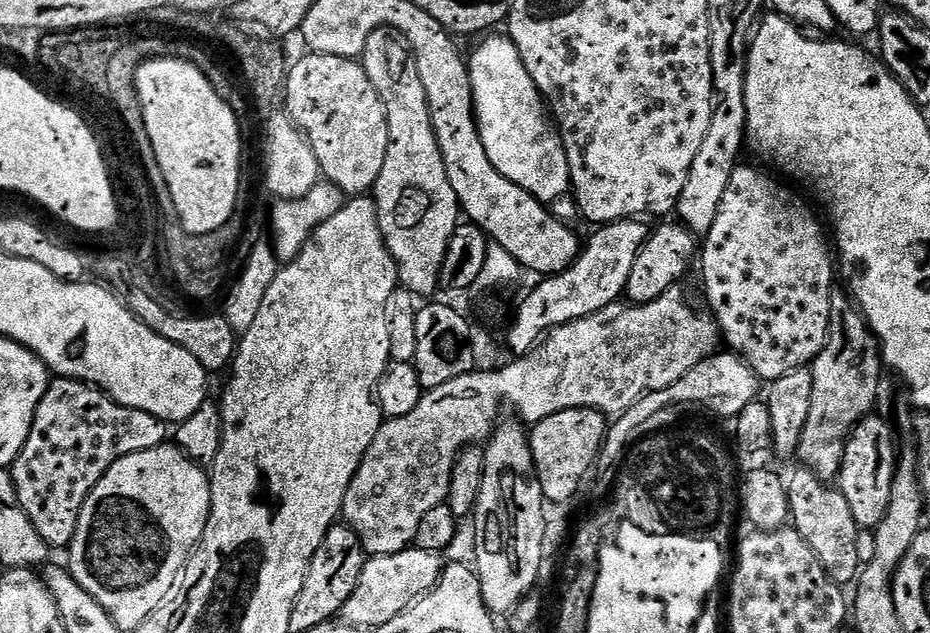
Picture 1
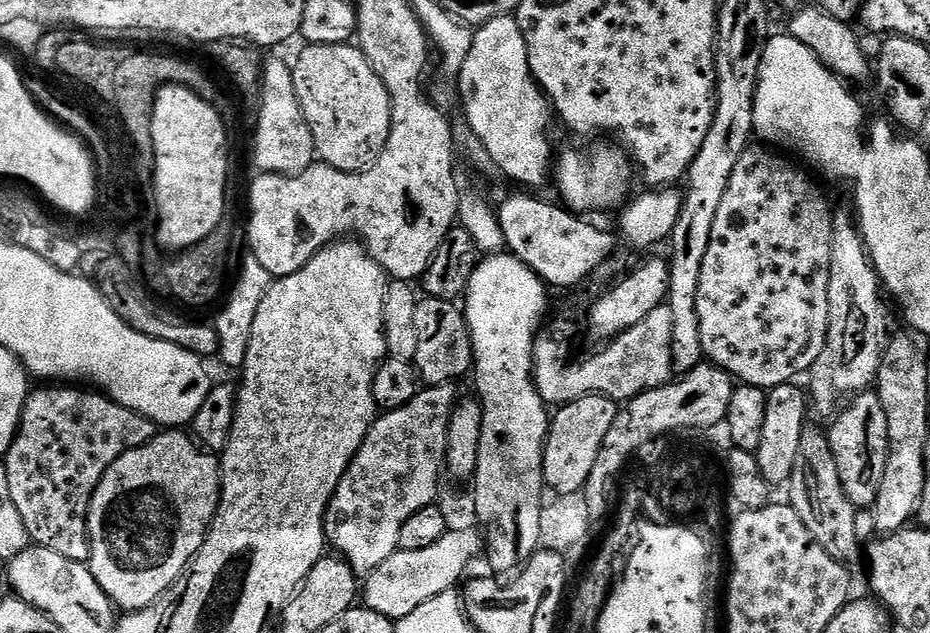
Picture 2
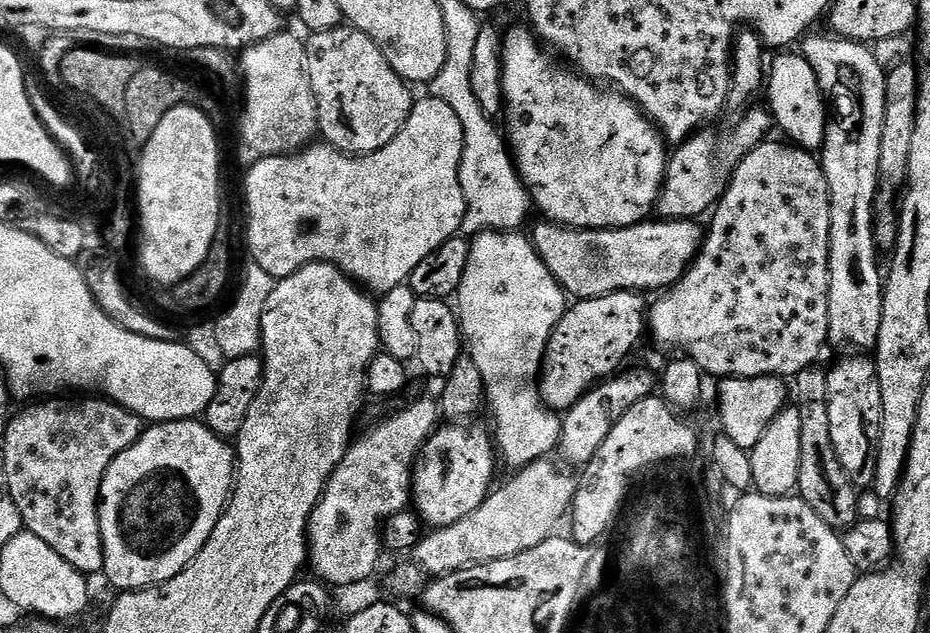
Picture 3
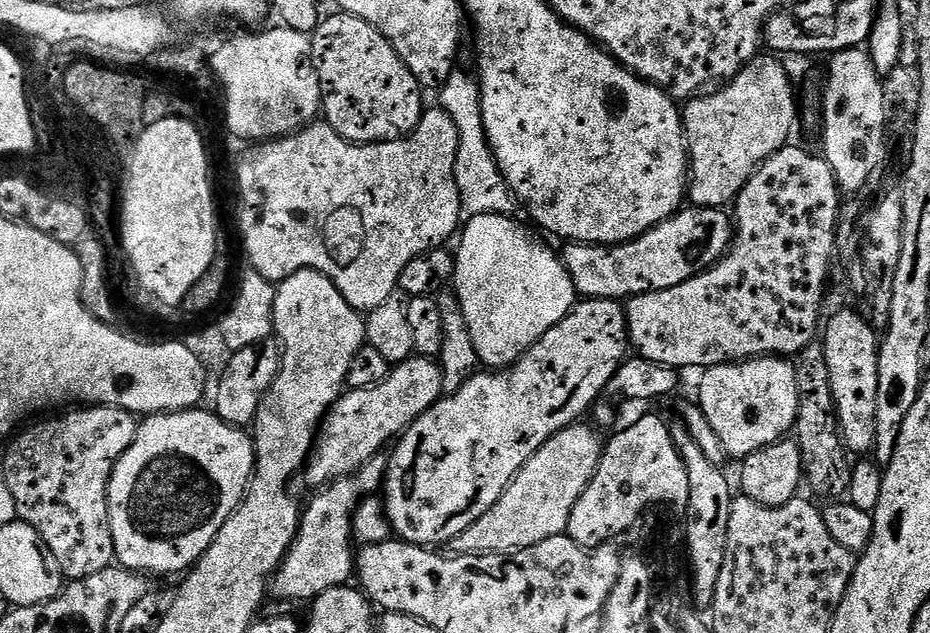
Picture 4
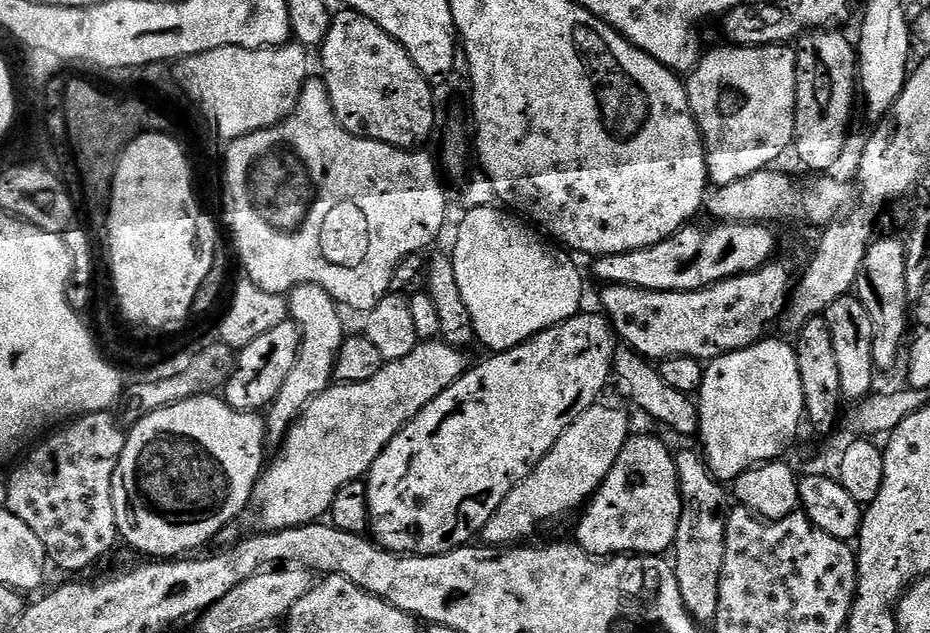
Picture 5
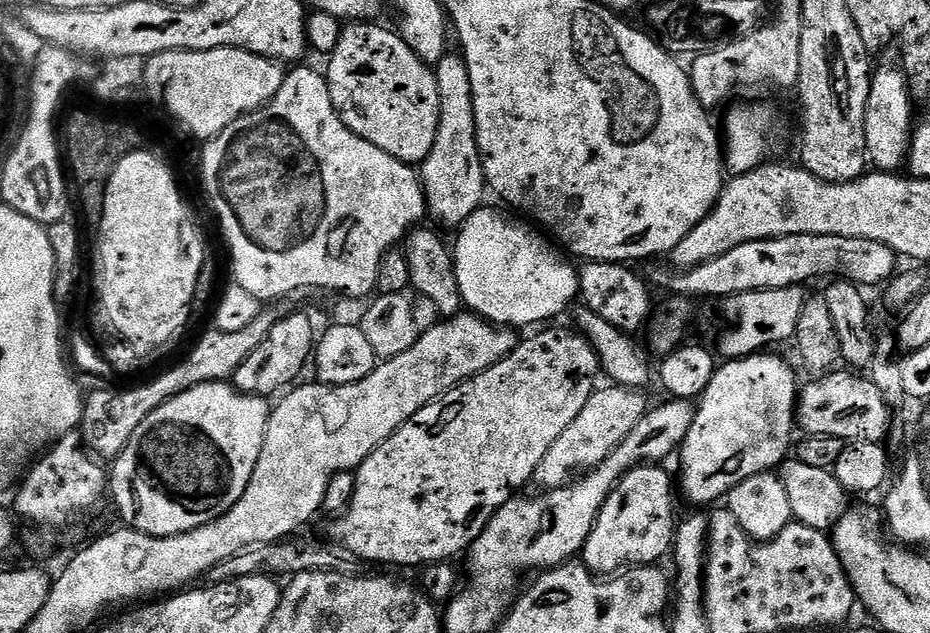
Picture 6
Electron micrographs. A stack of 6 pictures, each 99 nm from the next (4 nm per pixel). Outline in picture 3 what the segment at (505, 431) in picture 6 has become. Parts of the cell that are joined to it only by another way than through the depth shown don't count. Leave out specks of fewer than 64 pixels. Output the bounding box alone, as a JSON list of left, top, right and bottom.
[410,292,646,529]

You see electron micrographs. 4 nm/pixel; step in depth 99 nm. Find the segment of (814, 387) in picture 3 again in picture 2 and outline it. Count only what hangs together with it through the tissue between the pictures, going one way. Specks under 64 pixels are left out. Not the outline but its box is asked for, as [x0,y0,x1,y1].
[786,426,862,566]

